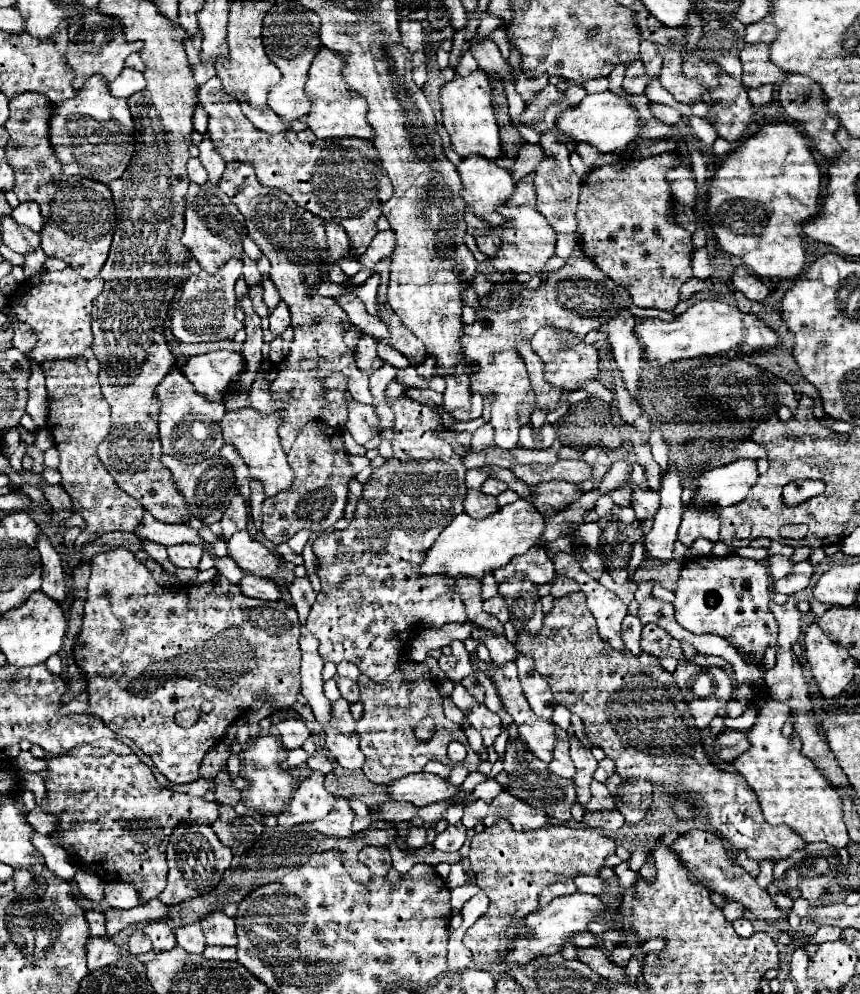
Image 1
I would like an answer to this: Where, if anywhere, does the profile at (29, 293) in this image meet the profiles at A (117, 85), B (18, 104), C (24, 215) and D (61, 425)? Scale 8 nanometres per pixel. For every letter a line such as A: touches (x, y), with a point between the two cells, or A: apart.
A: apart
B: touches (80, 274)
C: apart
D: touches (62, 358)

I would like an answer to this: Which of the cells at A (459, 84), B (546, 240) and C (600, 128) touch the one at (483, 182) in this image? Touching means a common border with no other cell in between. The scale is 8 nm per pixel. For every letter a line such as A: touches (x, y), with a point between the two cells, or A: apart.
A: touches (479, 156)
B: touches (504, 217)
C: apart

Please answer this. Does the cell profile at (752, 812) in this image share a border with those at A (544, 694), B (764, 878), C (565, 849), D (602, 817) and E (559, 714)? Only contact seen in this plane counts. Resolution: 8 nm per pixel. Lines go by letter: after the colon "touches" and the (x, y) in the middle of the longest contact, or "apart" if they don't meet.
A: touches (548, 685)
B: touches (768, 859)
C: apart
D: apart
E: touches (565, 706)

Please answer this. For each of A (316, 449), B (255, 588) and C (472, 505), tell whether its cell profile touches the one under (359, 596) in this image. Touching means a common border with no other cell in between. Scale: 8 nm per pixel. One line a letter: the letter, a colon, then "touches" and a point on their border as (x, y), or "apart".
A: touches (324, 533)
B: apart
C: touches (463, 499)

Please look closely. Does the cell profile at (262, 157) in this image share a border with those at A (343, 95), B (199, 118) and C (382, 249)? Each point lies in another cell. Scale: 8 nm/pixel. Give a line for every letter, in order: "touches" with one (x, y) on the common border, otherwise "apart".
A: touches (337, 137)
B: touches (207, 116)
C: touches (367, 247)

